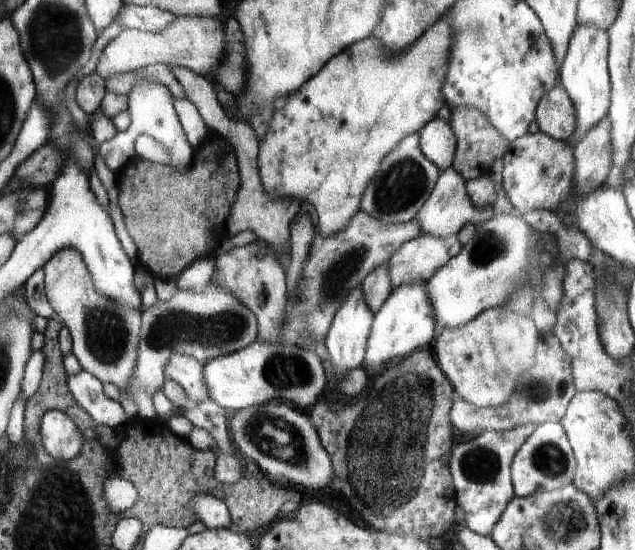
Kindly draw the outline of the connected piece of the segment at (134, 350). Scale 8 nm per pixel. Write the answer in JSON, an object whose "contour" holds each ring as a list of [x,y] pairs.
{"contour":[[[64,248],[55,254],[45,266],[46,295],[50,304],[68,328],[72,331],[74,341],[74,355],[78,358],[81,367],[96,375],[103,383],[116,384],[122,393],[126,393],[132,384],[139,365],[140,343],[143,331],[143,311],[136,307],[126,307],[124,303],[117,303],[106,295],[101,295],[97,289],[88,263],[81,250]]]}

